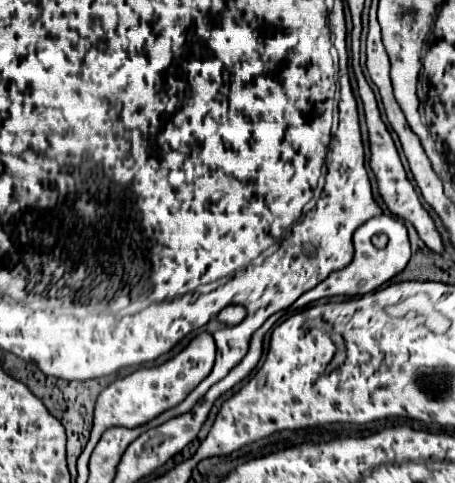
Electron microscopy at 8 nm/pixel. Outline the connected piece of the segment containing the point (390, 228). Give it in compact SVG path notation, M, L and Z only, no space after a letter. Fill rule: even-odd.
M380 214L376 218L370 218L366 224L362 224L356 232L354 232L354 260L350 266L332 272L324 282L320 282L316 288L304 292L292 305L291 310L298 311L305 306L314 303L314 300L320 298L330 298L330 296L360 296L360 294L368 294L376 288L380 288L384 282L388 282L392 276L396 276L398 272L402 272L410 260L410 242L408 242L408 230L406 226L392 216ZM374 234L386 234L388 236L388 244L386 248L376 248L372 244L372 236Z

